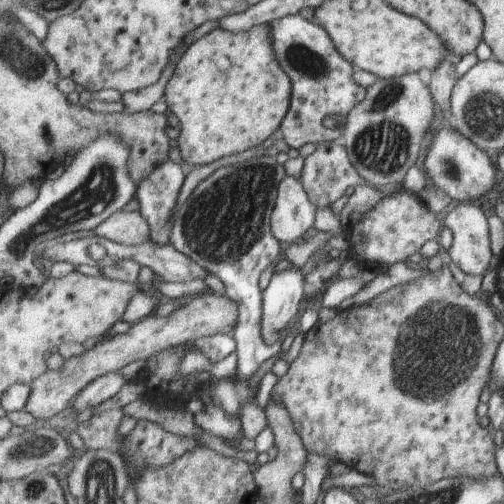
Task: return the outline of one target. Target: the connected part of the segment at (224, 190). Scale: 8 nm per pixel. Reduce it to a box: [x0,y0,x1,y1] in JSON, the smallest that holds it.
[172,153,288,418]

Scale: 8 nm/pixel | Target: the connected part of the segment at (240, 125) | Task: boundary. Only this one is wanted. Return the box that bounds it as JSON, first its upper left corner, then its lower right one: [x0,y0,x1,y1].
[164,24,295,167]

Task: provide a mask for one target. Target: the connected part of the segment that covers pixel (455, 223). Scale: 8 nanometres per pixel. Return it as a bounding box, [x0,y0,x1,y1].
[443,202,493,274]

